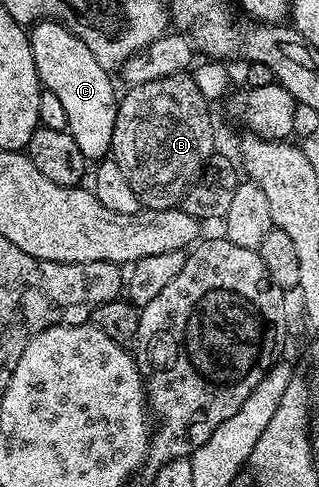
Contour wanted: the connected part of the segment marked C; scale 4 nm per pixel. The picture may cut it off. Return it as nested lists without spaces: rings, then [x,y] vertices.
[[[43,20],[32,25],[29,32],[29,45],[41,83],[46,89],[54,91],[63,102],[67,114],[67,131],[75,138],[75,142],[79,142],[79,150],[83,150],[86,161],[100,162],[106,159],[111,152],[119,103],[119,92],[113,89],[113,80],[109,77],[112,75],[94,58],[91,50],[87,50],[87,46],[78,36],[72,36],[65,29],[65,25],[57,23],[56,20]]]

